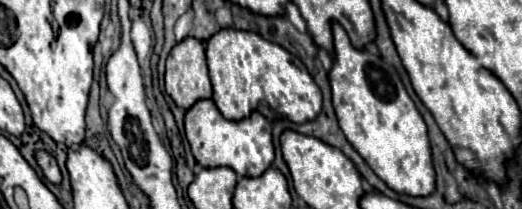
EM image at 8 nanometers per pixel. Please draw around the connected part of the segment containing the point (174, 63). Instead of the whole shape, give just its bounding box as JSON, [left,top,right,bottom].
[166,38,212,110]

